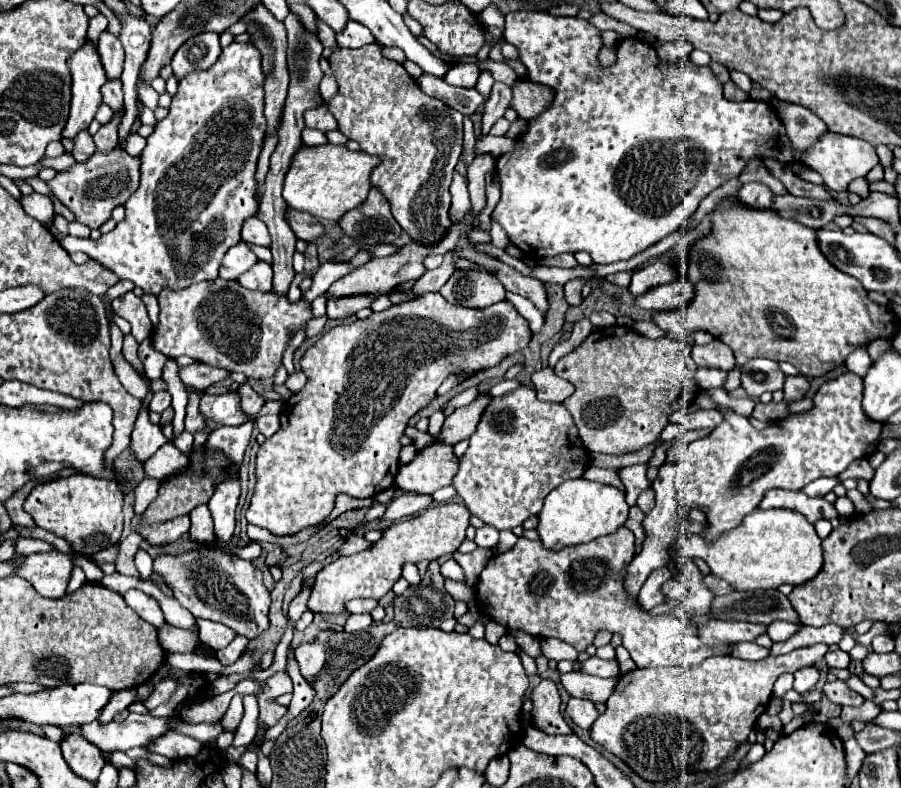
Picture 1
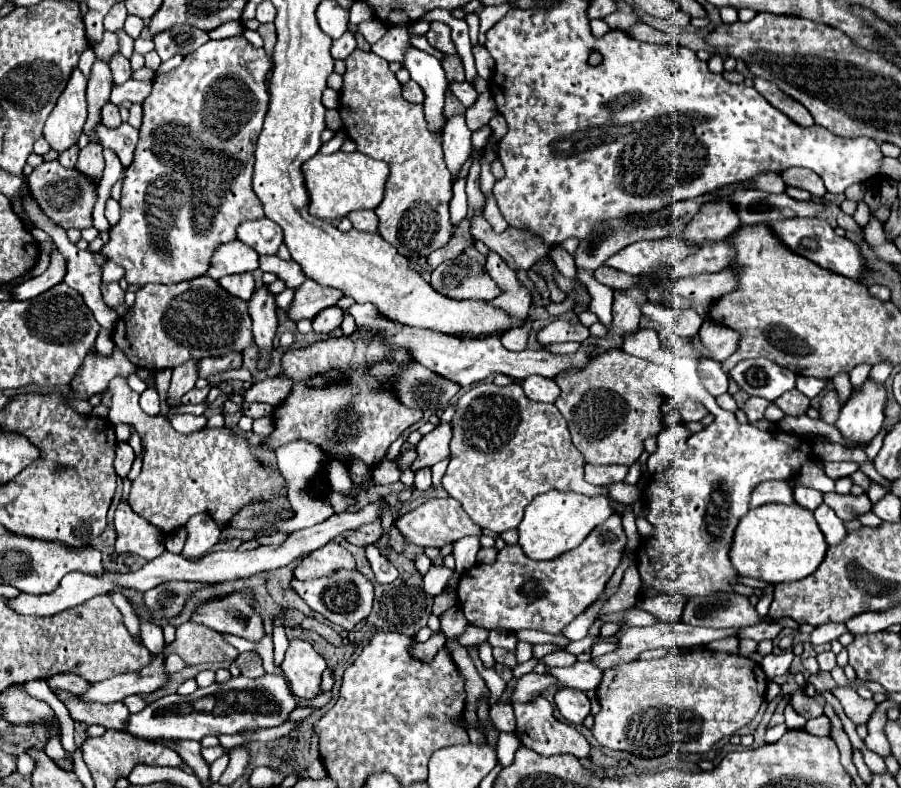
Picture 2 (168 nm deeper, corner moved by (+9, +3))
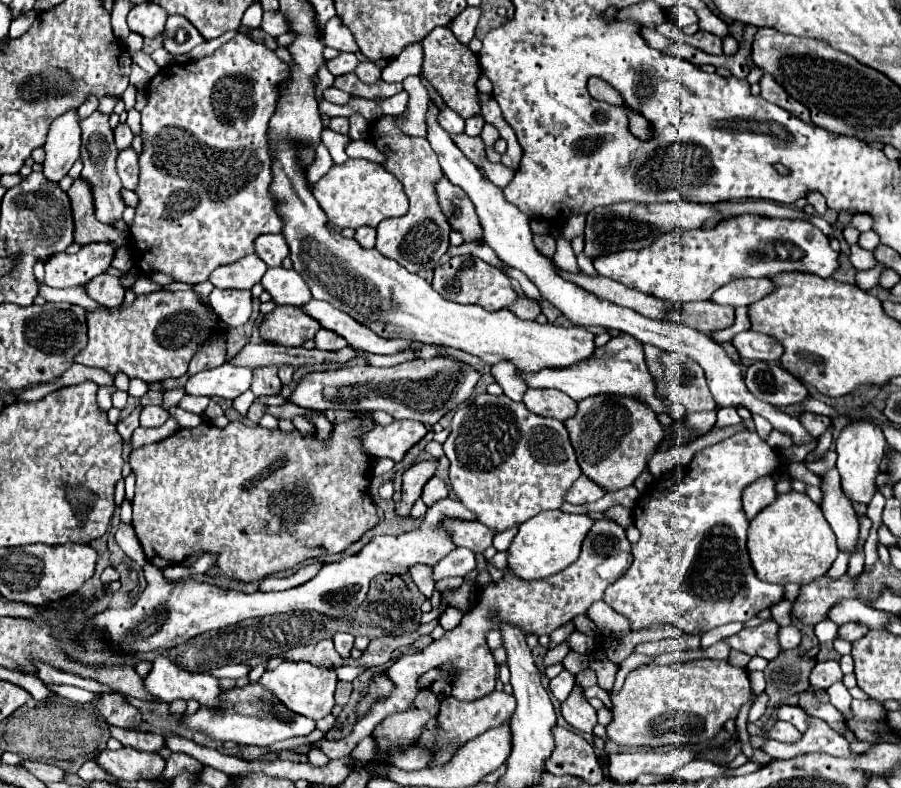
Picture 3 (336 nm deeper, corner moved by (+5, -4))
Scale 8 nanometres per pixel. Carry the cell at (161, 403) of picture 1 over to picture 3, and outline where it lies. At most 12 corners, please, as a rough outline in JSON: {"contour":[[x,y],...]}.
{"contour":[[143,406],[139,422],[143,428],[165,424],[169,412],[161,406]]}

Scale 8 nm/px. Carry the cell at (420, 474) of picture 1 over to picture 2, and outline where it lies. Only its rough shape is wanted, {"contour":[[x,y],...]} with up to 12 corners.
{"contour":[[431,469],[415,471],[415,489],[431,489]]}

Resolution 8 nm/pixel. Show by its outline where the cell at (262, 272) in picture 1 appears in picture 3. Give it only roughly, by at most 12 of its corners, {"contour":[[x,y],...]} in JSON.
{"contour":[[213,288],[209,306],[229,328],[251,316],[251,292]]}

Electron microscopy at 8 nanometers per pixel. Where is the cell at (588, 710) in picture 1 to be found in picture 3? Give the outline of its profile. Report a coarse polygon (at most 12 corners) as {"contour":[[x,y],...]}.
{"contour":[[579,690],[561,704],[563,718],[579,732],[597,724],[595,708]]}

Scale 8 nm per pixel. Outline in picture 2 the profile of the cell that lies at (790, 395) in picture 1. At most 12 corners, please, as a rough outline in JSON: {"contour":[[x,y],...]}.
{"contour":[[799,389],[783,393],[775,405],[785,415],[803,415],[809,397]]}

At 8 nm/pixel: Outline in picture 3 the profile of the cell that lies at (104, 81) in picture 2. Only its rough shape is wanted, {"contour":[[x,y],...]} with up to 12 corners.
{"contour":[[109,116],[81,122],[81,178],[91,186],[95,218],[123,218],[123,184]]}

